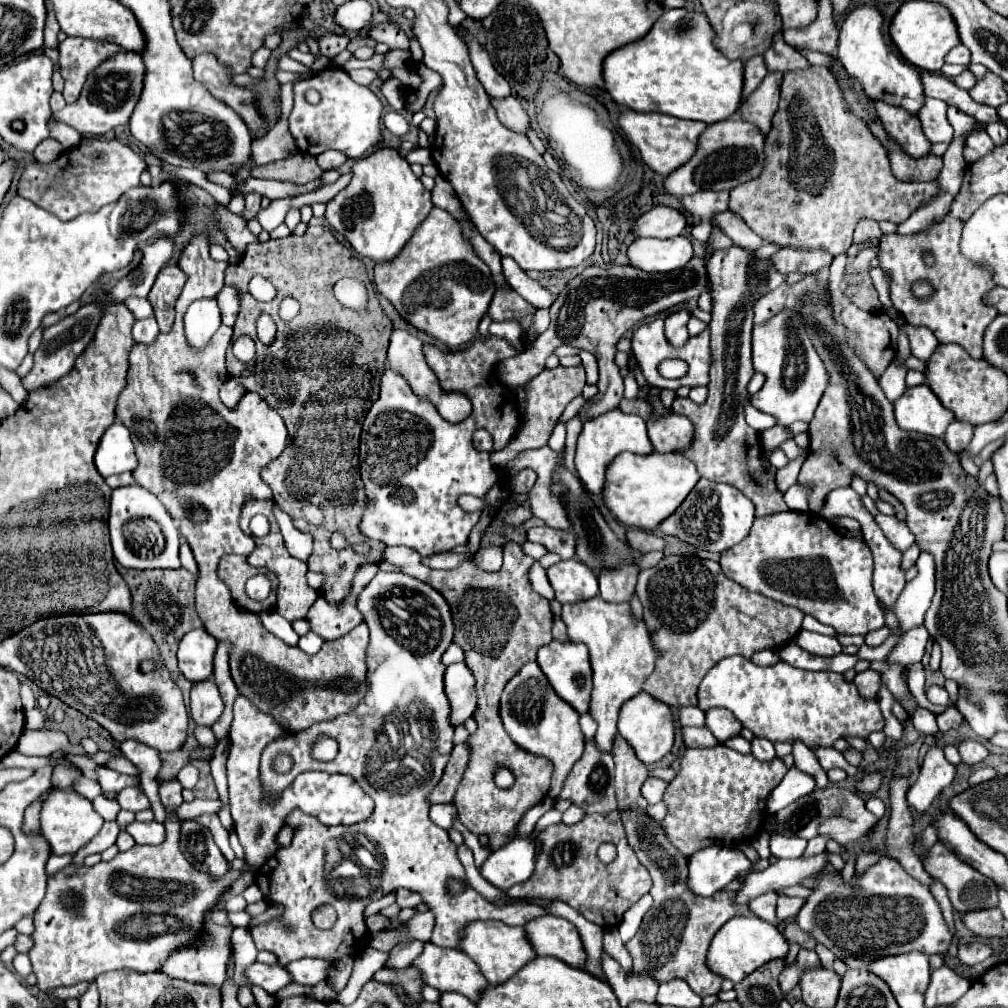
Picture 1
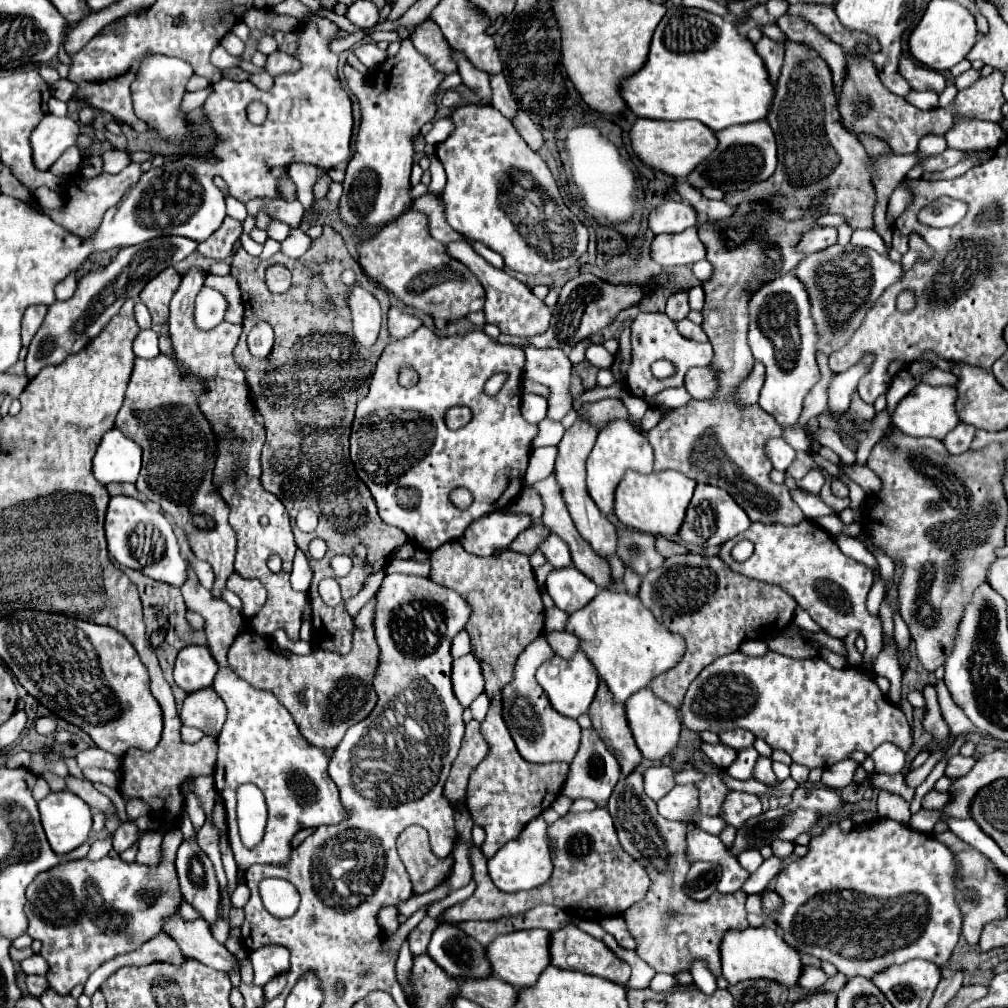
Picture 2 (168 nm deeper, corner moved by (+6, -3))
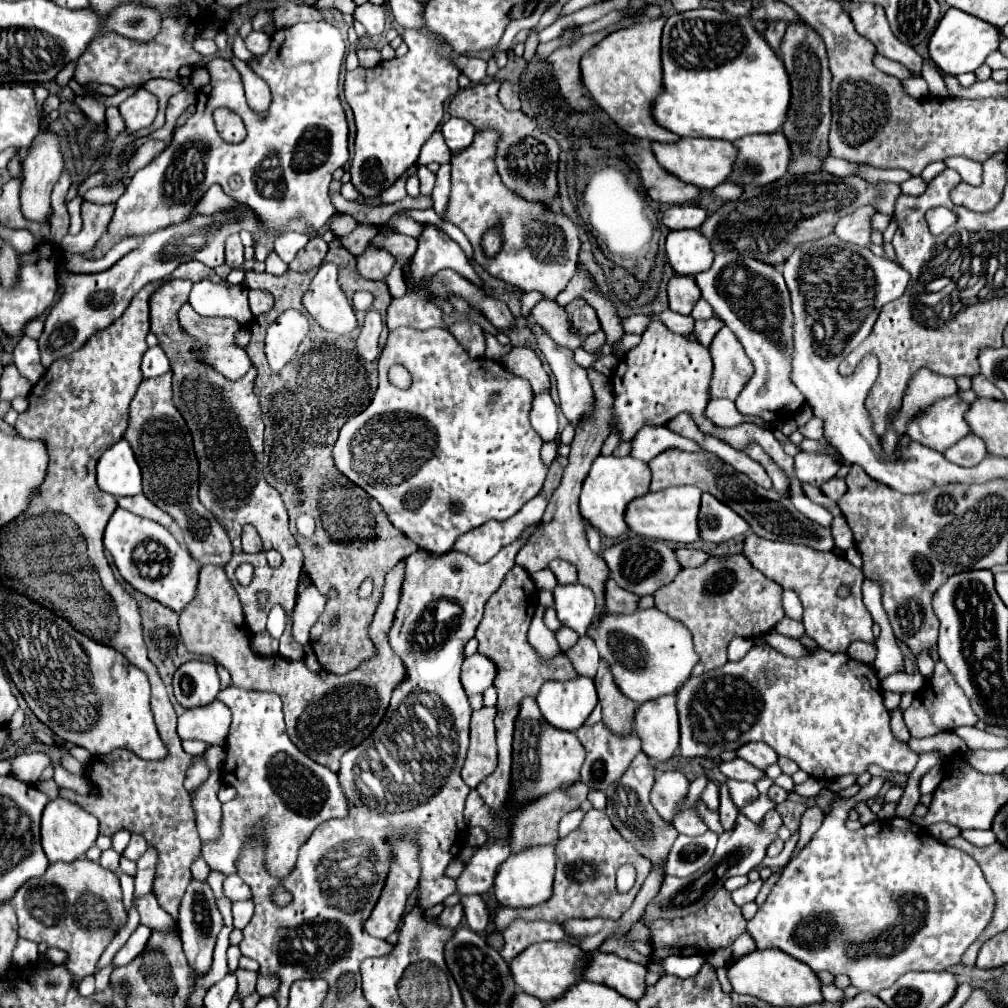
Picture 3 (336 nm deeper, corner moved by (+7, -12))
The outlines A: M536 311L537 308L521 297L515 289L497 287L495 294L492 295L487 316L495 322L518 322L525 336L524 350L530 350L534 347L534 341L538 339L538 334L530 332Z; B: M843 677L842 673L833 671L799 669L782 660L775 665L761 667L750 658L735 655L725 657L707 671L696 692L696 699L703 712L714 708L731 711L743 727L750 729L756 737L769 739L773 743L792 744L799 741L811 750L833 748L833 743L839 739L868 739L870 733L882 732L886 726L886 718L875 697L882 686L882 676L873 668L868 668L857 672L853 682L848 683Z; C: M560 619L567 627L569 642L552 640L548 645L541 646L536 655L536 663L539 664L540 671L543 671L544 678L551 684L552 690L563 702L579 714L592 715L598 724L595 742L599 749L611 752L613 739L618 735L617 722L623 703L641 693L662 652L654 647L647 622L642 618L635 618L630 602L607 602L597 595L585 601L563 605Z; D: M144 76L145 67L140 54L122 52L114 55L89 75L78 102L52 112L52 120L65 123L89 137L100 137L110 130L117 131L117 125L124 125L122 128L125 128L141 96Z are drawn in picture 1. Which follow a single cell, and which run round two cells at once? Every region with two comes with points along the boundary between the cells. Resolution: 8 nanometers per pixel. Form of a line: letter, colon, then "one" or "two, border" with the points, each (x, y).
A: one
B: two, border (854, 682), (856, 689), (861, 695), (874, 697)
C: two, border (569, 641), (580, 642), (587, 649), (591, 670), (591, 692), (588, 712)
D: one

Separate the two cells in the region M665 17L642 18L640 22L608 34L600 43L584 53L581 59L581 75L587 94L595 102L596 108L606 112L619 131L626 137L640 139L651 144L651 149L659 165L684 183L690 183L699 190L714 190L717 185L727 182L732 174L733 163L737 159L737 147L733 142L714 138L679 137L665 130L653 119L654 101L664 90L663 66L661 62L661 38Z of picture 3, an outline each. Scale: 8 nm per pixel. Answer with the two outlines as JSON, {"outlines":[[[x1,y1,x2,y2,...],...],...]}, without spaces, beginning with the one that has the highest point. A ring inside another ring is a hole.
{"outlines":[[[664,16,642,18,632,26,608,34,600,43,586,51,581,59,582,82,596,108,606,112,624,136,647,143,673,143,681,139,658,125,652,114,654,101,664,90,661,62,664,25]],[[683,137,678,142,651,142,651,149,659,165,684,183,690,183,699,190,714,190,717,185,727,182,737,159,737,147,733,142,714,138]]]}

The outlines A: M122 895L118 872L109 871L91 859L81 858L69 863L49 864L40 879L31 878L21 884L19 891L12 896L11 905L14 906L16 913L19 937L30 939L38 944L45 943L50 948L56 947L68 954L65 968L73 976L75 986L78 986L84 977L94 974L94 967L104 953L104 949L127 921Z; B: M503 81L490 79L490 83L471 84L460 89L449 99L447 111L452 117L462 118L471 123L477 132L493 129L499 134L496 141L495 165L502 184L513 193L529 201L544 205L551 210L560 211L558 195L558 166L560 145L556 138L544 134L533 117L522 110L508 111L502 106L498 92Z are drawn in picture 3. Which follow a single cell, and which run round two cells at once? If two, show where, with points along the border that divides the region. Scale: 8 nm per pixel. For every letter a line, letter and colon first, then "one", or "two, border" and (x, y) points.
A: one
B: one

